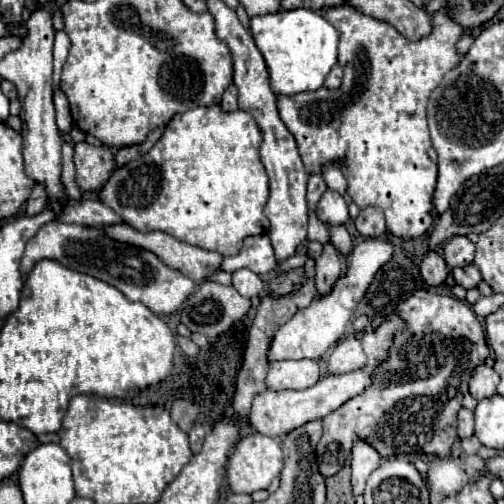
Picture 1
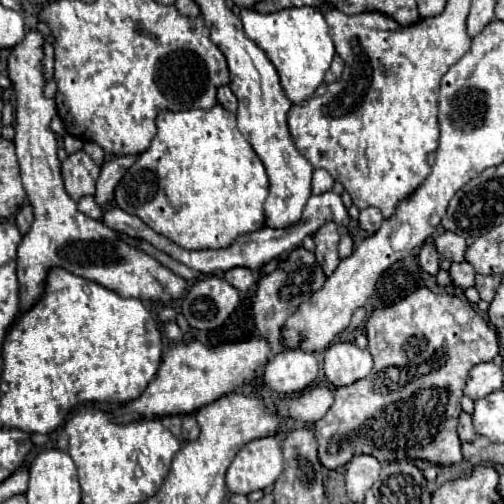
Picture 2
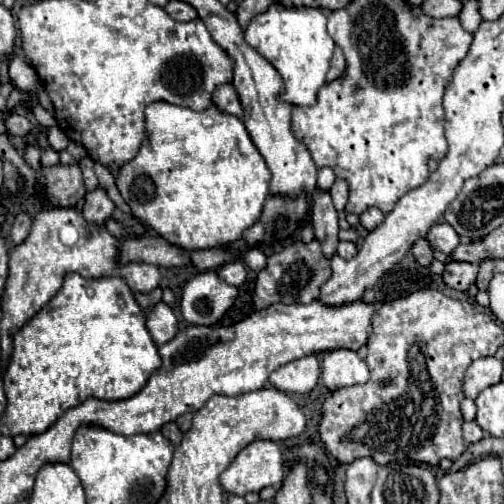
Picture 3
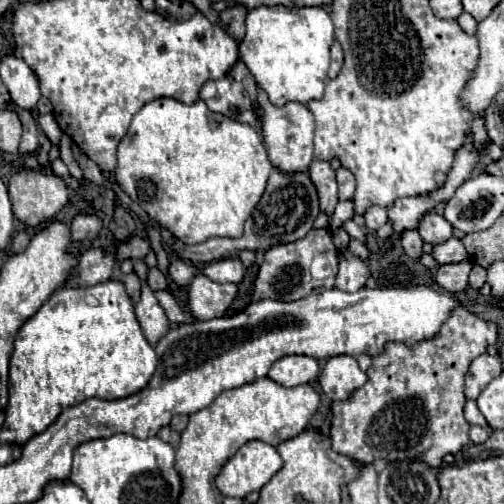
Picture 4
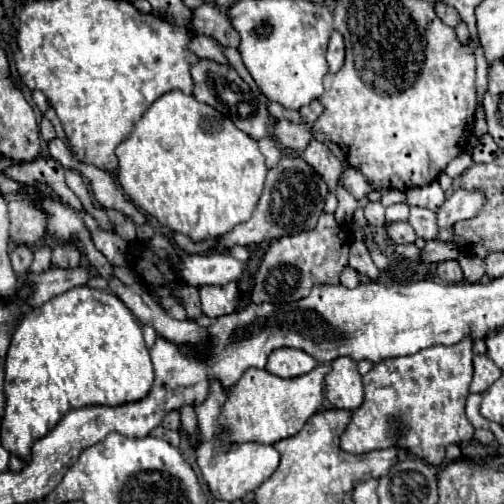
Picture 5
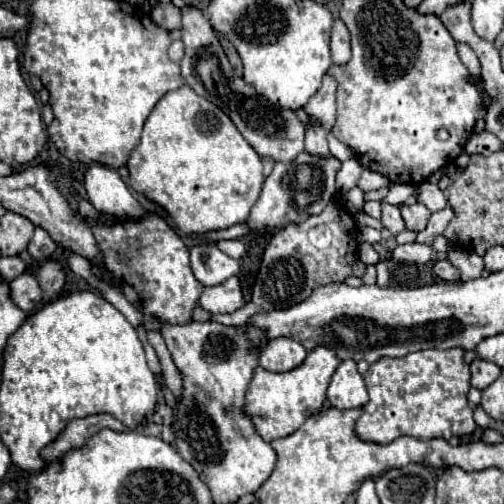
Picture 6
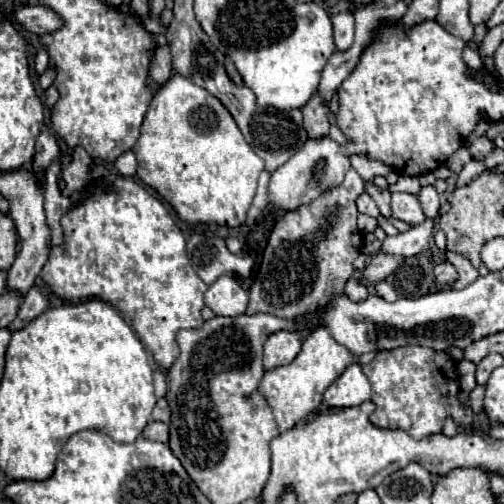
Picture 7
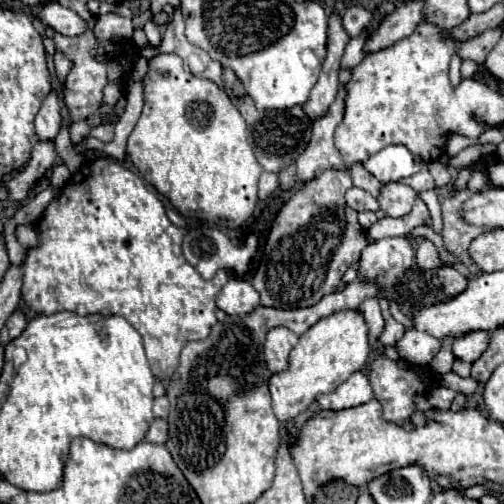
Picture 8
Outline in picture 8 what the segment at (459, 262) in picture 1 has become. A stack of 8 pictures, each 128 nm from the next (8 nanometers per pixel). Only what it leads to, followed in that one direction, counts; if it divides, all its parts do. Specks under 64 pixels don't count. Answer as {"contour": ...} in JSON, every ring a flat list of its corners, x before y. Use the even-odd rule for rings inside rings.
{"contour":[[388,182,382,188,382,194,378,198,380,208,392,216,392,218,400,218,406,216,412,210,416,198,416,190,406,186,406,184,398,184,398,182]]}

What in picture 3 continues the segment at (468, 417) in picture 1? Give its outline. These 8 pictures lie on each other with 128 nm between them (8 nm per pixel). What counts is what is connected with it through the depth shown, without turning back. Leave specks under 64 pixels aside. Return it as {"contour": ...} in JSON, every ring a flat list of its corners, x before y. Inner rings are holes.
{"contour":[[464,422,462,424,462,434,464,434,466,444,472,444,472,442,478,442,478,440,484,438,484,432,476,422]]}

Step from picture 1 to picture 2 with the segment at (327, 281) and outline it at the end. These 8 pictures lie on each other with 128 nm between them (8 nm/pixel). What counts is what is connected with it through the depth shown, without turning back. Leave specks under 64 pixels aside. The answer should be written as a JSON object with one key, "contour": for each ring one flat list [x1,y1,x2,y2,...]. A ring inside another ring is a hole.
{"contour":[[324,224,316,234,314,234,314,242,316,242,316,260,324,270,324,276,330,276,336,266,340,264,338,258,338,240,340,234,336,232,336,224]]}

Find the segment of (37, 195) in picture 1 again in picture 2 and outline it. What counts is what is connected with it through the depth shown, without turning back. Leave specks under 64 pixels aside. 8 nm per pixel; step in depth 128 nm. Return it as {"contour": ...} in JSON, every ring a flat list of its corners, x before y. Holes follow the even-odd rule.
{"contour":[[30,204,22,206,22,208,18,210,18,214,16,214,16,224,18,224,18,228,20,228,22,234,26,234,26,232,30,230,32,220,34,220,34,208,32,208]]}

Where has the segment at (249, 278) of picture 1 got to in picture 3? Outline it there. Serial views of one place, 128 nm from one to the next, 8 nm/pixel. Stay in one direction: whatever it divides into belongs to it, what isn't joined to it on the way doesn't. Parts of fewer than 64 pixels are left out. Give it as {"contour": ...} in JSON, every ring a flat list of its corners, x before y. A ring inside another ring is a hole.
{"contour":[[240,260,228,262,228,264,224,264,224,266,218,268,218,276,220,276,224,282,232,284,232,286,242,286,244,280,246,280,246,266,244,266,244,262,240,262]]}

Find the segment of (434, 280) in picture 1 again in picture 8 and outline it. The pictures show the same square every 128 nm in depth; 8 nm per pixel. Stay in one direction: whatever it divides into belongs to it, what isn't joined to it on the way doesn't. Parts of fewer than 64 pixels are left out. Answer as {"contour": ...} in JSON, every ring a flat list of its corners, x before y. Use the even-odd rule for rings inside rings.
{"contour":[[358,162,358,164,352,164,350,176,352,176,354,186,358,186,358,188,362,188,362,190,366,190,366,192,370,192,370,194,372,194,372,196,376,196,376,198,380,196,382,182,378,182,378,180,368,172,368,170,364,170,360,162]]}

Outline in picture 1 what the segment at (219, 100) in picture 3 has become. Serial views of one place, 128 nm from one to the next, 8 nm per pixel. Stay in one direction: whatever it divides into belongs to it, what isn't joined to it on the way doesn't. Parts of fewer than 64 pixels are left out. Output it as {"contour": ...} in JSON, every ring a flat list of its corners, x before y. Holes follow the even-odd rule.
{"contour":[[230,84,230,86,226,88,220,106,222,106,226,112,234,112,234,110,238,110,238,104,236,104,236,86,234,86,234,84]]}

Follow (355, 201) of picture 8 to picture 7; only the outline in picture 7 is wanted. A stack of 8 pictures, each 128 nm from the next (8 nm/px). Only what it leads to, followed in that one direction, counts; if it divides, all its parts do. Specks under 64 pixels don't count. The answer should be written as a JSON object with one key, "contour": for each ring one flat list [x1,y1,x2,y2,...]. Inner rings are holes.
{"contour":[[360,194,358,200,356,200,356,204,358,204,358,212,368,214,368,216,374,216,374,218,380,216,380,212,378,212,378,208,376,208,376,202,374,202,368,194]]}

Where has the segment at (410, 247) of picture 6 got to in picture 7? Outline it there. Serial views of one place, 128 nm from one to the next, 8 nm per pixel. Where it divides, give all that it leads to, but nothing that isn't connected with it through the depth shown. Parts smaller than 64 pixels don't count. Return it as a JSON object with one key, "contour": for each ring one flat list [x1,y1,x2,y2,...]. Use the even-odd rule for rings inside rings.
{"contour":[[376,254,370,264,364,268,364,276,360,278,364,284,368,282,378,282,384,280,400,262,404,262,404,256,396,256,396,254]]}

